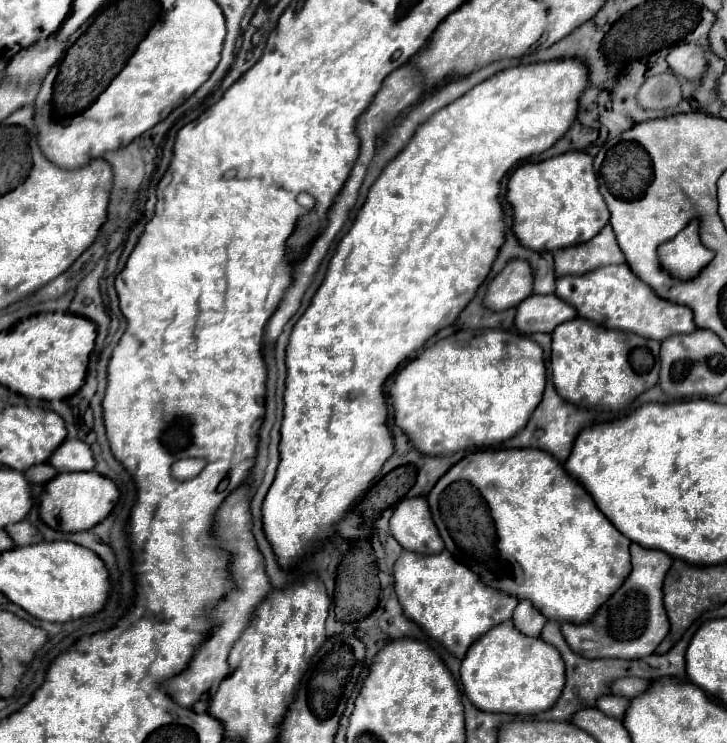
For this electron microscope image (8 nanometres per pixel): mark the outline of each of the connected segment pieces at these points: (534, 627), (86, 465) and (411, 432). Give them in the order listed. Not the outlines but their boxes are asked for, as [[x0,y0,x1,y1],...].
[[513,599,545,637],[49,439,95,473],[389,329,547,455]]

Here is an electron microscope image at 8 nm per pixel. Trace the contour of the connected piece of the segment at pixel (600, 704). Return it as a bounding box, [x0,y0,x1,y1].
[597,695,629,719]

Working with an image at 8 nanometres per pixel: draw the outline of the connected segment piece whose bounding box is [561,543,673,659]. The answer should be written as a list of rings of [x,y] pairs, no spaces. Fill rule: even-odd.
[[[631,543],[631,573],[625,579],[625,583],[595,611],[595,615],[589,621],[581,625],[561,623],[561,633],[565,635],[565,641],[571,645],[571,649],[575,649],[575,653],[583,657],[635,659],[651,655],[669,633],[669,619],[663,607],[663,581],[671,563],[673,563],[671,555]],[[585,641],[595,641],[597,649],[587,651],[583,647]]]

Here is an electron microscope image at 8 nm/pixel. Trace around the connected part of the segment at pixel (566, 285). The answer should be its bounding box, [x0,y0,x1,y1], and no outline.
[555,263,695,341]

